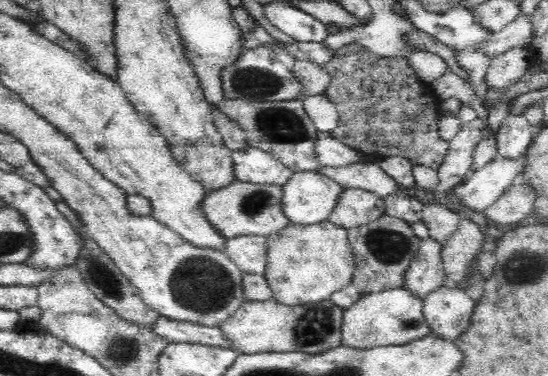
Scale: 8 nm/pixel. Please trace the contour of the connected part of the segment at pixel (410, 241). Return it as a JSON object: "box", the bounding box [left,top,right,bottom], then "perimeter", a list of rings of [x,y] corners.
{"box":[330,215,421,309],"perimeter":[[[384,215],[374,222],[348,229],[356,270],[352,282],[342,290],[337,290],[330,296],[330,300],[347,309],[363,294],[404,287],[407,270],[410,269],[421,244],[421,239],[414,234],[410,226],[404,219]]]}

